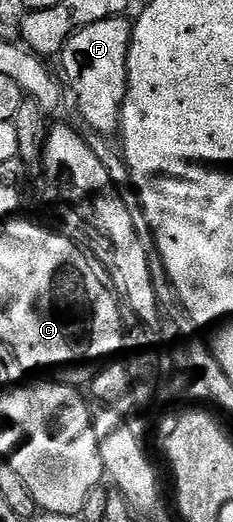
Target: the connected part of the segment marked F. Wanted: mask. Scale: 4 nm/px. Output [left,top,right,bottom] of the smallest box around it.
[60,16,132,136]

